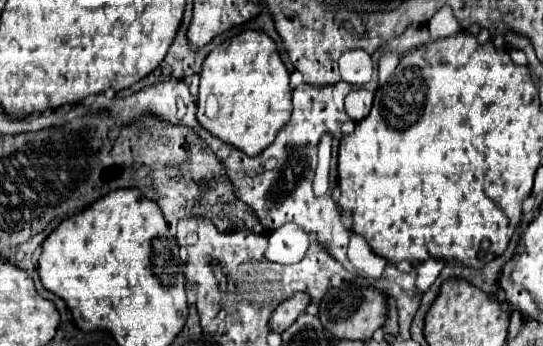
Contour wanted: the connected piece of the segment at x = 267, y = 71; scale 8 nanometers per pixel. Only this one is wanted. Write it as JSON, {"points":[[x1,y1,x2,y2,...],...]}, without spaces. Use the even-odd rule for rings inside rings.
{"points":[[245,29,235,35,231,43,217,45,202,64,197,107,197,121,215,137,235,145,243,153,253,157,271,145,283,129,283,123,291,119,289,71,277,53,275,41,263,31],[209,93,215,93,219,99,219,113,213,119,206,115]]}

